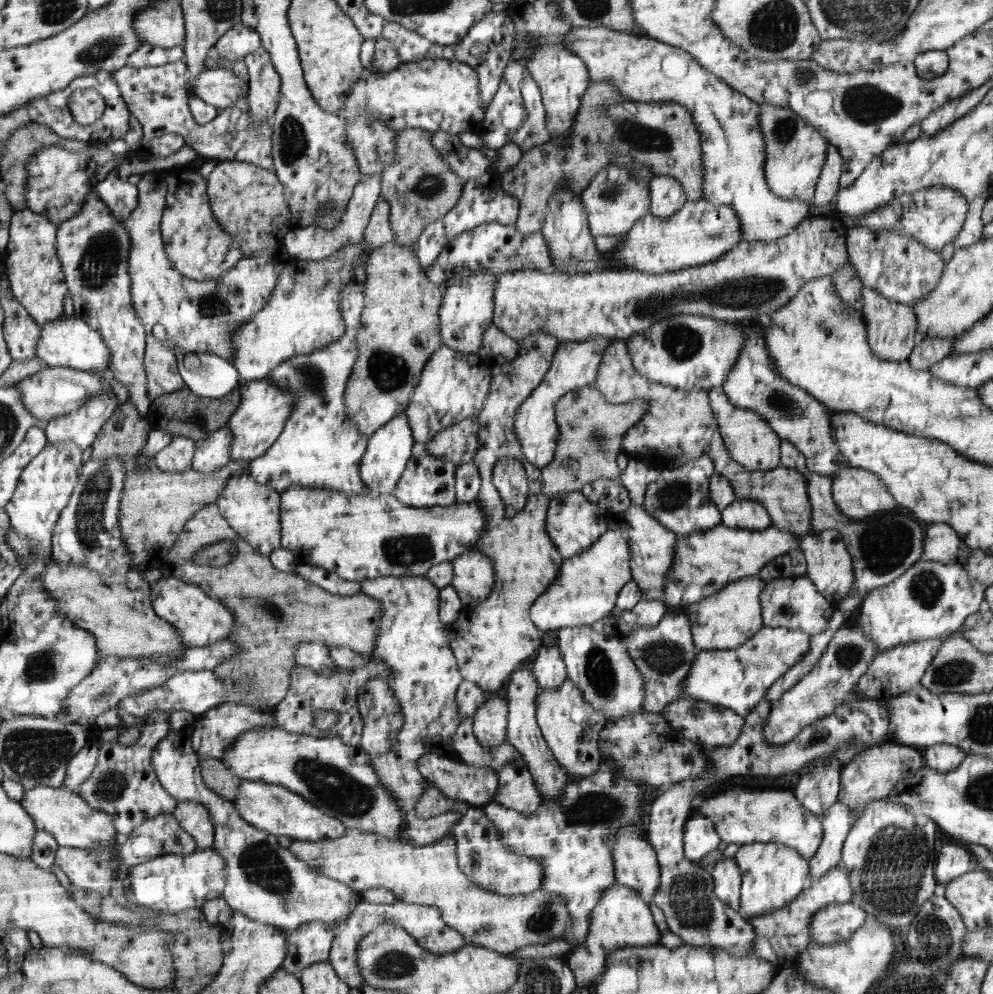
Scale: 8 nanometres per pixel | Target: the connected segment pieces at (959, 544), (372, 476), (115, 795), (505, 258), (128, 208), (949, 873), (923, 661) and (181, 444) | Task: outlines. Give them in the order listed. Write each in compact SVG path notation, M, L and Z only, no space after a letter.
M949 524L925 525L924 548L920 560L962 565L970 558L970 552L976 552L976 549L966 545Z
M402 412L369 438L365 456L361 460L361 478L368 486L370 495L392 494L400 482L416 444L409 423L409 417Z
M154 708L146 715L146 725L134 744L124 746L118 741L108 741L98 749L98 761L94 772L84 784L78 794L84 797L88 806L95 812L104 812L112 818L120 837L130 835L134 828L148 820L161 815L173 815L177 808L176 801L161 785L152 767L154 747L160 743L170 729L170 711L160 711Z
M486 222L480 227L463 232L448 241L443 252L438 255L434 263L425 269L425 273L434 284L444 291L454 284L466 281L478 274L499 275L506 271L528 270L553 273L565 272L566 267L554 266L553 257L550 256L549 242L541 231L524 233L518 231L514 225L503 225L499 222Z
M116 168L111 170L103 181L98 182L96 194L113 210L118 220L125 221L138 206L137 184L131 184L130 180L120 180Z
M954 845L944 846L937 854L937 877L939 881L948 883L949 880L967 873L972 868L972 860L964 848Z
M928 639L914 642L906 642L906 644L898 644L894 648L878 653L870 667L866 669L866 673L860 677L857 684L858 691L864 693L866 698L878 699L887 695L899 695L918 686L921 678L924 676L930 661L934 659L934 655L938 653L940 645L944 639Z
M174 437L172 442L154 456L154 464L162 472L182 472L193 466L198 442L185 437Z

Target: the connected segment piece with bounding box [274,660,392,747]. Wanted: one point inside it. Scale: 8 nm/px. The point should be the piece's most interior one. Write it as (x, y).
(309, 691)

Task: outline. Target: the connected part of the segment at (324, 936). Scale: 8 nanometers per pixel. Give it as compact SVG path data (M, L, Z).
M318 921L298 927L290 934L289 954L286 955L282 967L286 972L300 978L304 968L329 958L332 940L337 934L338 925L332 925L325 930L325 926Z

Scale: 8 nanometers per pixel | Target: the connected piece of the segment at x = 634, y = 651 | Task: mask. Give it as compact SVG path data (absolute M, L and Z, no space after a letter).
M666 614L656 626L638 625L628 637L624 637L624 642L629 648L630 656L637 662L637 668L647 685L647 698L643 710L662 714L672 701L684 696L682 683L690 674L690 670L693 670L694 658L697 658L700 651L693 640L689 616Z

